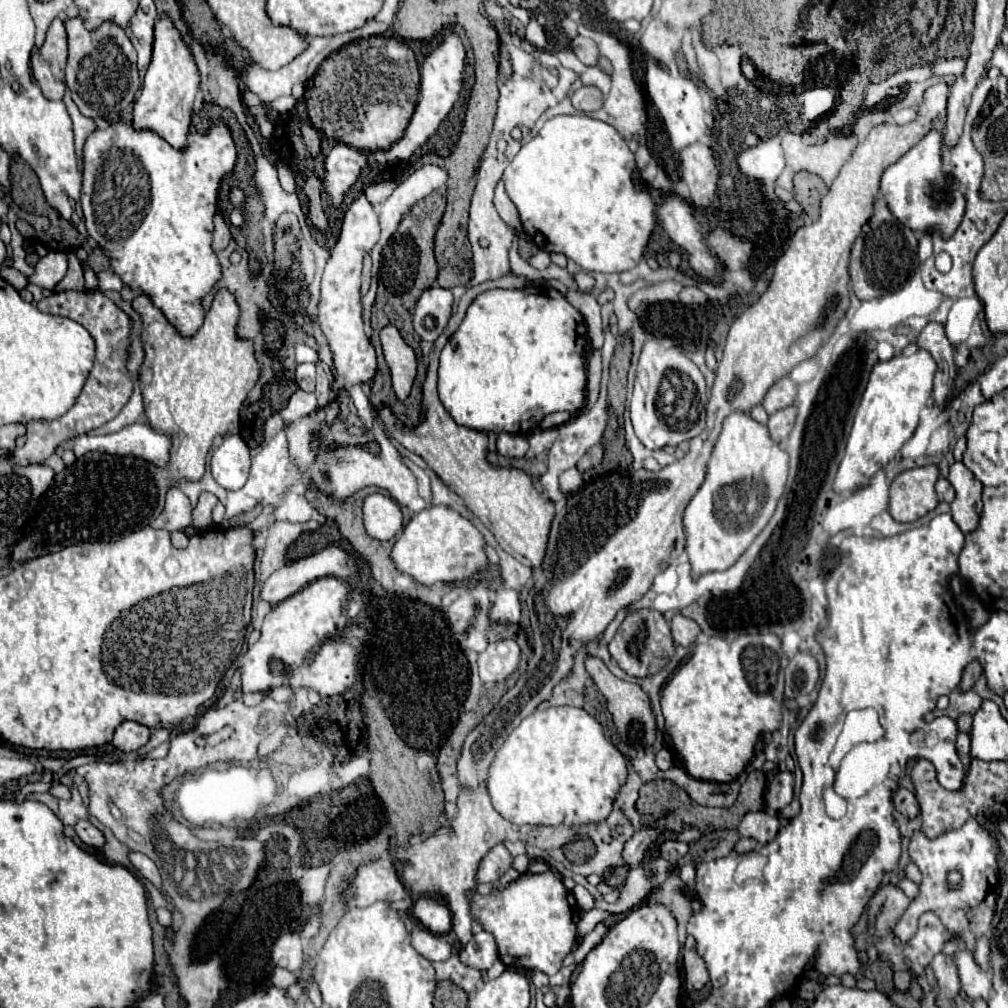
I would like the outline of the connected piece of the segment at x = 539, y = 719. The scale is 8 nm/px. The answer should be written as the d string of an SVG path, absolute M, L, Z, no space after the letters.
M550 706L532 712L508 734L488 768L486 788L492 798L492 806L514 824L582 826L608 818L626 774L626 758L604 736L596 718L592 718L584 708Z

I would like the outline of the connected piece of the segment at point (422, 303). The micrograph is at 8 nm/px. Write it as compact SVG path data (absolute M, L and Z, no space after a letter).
M440 286L422 292L414 312L414 330L422 340L434 342L442 334L452 312L452 300L452 292Z

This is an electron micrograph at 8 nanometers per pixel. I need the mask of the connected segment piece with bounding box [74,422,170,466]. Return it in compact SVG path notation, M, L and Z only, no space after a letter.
M144 422L130 424L124 430L108 436L82 434L74 438L74 454L82 456L92 450L102 450L116 456L138 456L164 466L170 460L170 438L154 434Z

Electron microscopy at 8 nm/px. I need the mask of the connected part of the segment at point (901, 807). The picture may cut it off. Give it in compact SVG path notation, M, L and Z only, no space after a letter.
M898 788L894 792L894 796L892 796L892 802L894 802L894 808L900 814L904 814L906 818L914 818L914 816L920 814L920 806L918 806L916 796L910 790L906 790L906 788Z

